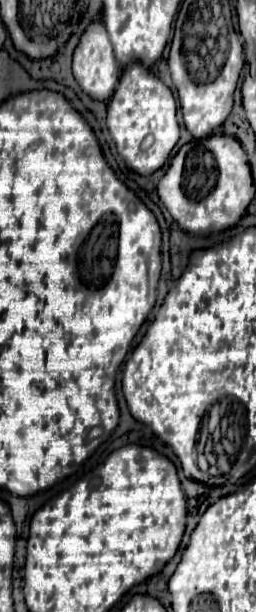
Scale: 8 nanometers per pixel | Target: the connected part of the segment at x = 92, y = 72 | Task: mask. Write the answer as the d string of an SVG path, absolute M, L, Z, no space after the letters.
M92 20L86 26L86 30L82 32L82 36L78 40L78 46L74 50L74 56L72 56L72 72L74 72L74 78L80 84L80 88L86 94L90 94L94 100L108 100L112 96L112 92L118 84L120 70L118 70L108 34L104 32L104 22L102 20Z

